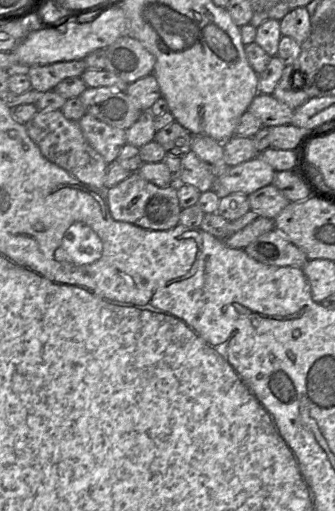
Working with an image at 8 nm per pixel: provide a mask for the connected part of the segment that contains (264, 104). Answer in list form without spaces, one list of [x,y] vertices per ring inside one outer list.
[[[258,93],[252,100],[248,111],[257,117],[263,126],[291,124],[294,110],[273,95]]]

